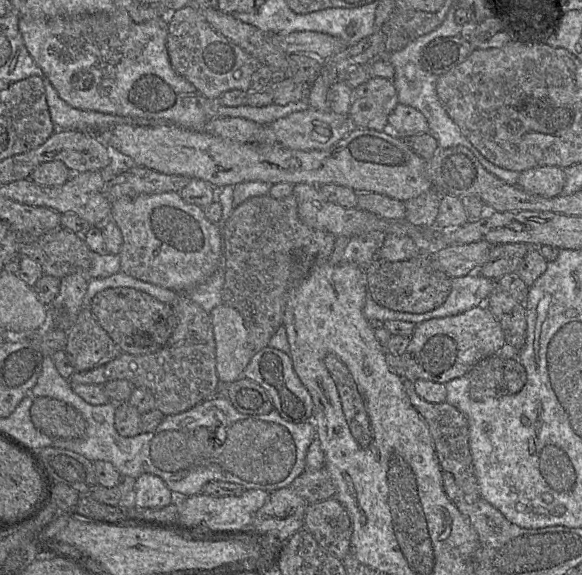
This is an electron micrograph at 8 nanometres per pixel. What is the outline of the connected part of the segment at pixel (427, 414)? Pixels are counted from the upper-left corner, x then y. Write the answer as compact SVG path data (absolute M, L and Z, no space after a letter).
M404 378L402 380L411 404L429 428L442 471L449 472L454 476L456 484L462 490L467 501L477 501L481 498L481 495L472 463L469 446L469 424L466 416L446 401L443 403L425 401L416 393L411 379Z

